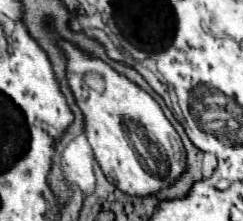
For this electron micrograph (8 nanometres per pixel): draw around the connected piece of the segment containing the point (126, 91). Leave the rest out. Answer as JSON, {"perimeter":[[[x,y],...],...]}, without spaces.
{"perimeter":[[[70,43],[60,47],[68,57],[68,83],[84,113],[86,139],[106,179],[132,197],[152,197],[174,185],[186,171],[186,149],[160,105],[100,59],[88,57]]]}

